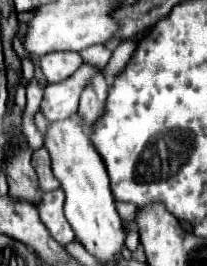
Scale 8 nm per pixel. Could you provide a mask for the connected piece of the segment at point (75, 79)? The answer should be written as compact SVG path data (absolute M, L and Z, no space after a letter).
M83 64L73 76L59 84L47 84L45 96L41 102L41 112L49 122L65 120L77 114L79 106L79 96L87 84L87 80L97 72L97 68Z

